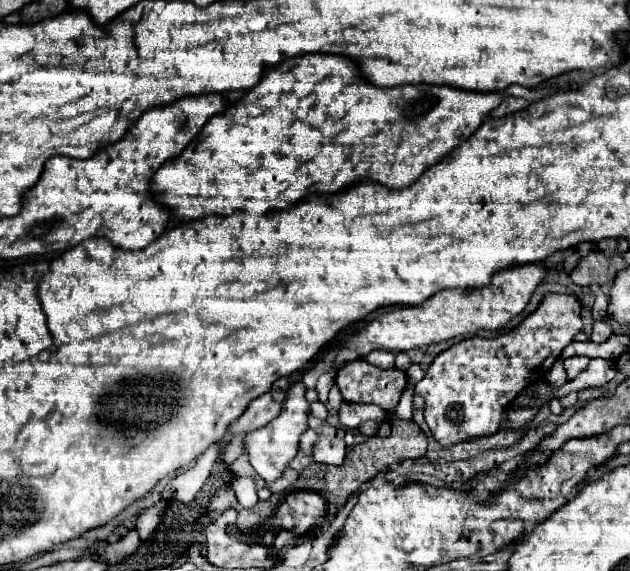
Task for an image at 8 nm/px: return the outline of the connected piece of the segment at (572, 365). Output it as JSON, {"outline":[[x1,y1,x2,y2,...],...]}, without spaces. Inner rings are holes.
{"outline":[[583,356,567,358,567,360,563,362,565,372,567,372,567,380,569,380,569,378,575,378,581,370,585,370,585,368,587,368,587,364,589,364,589,358,583,358]]}

